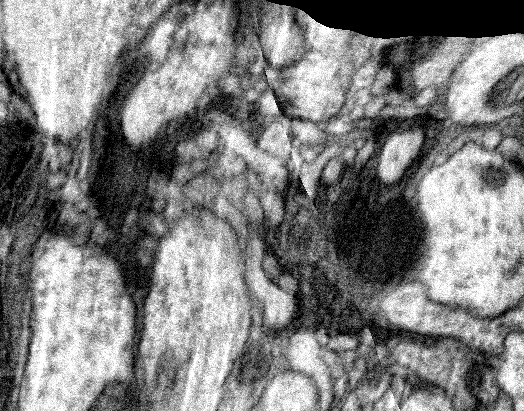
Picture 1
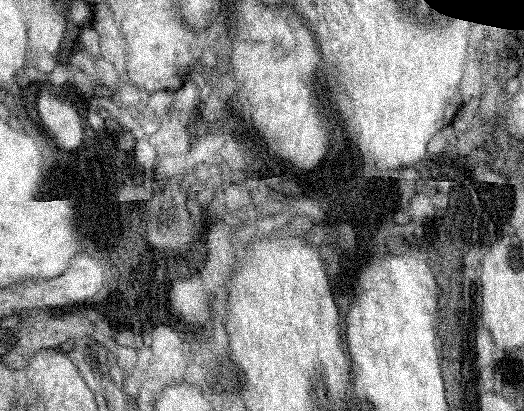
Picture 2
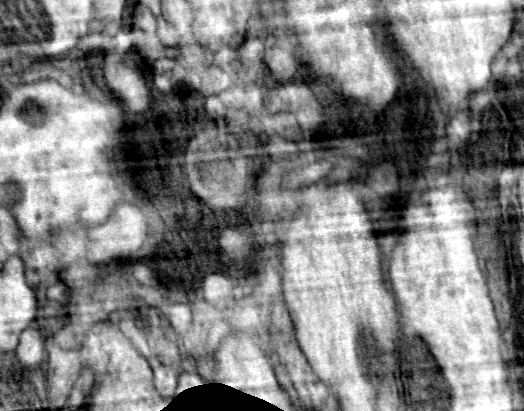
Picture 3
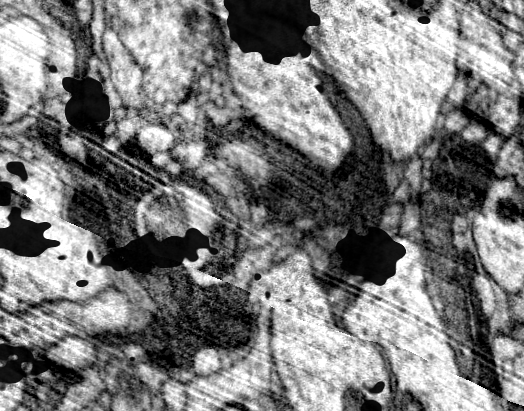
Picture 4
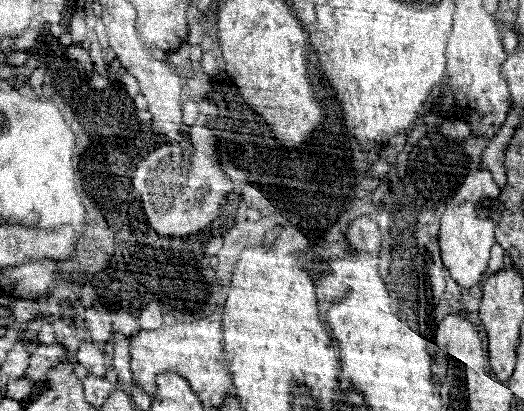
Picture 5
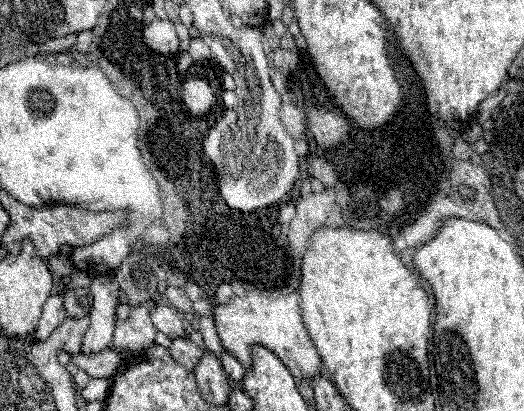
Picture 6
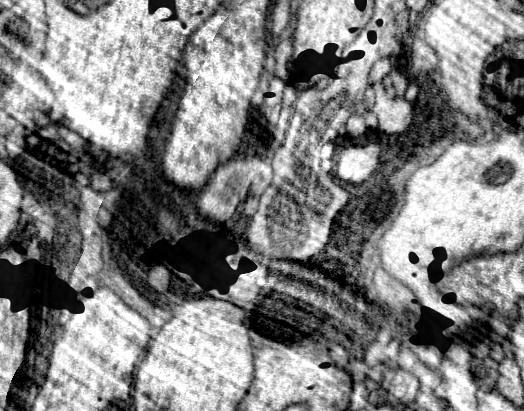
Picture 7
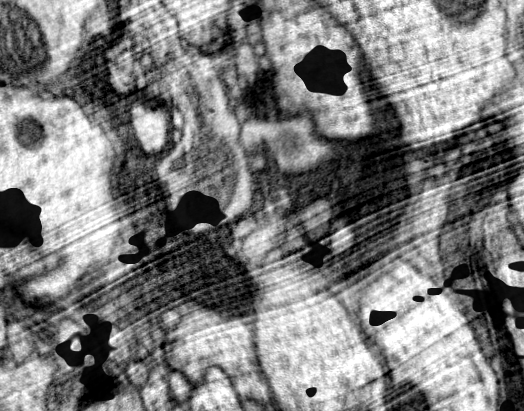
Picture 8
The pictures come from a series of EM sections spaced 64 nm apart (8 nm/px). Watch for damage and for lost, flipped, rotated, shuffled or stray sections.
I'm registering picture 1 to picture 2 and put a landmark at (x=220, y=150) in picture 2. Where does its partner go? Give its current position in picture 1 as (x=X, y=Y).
(x=221, y=141)

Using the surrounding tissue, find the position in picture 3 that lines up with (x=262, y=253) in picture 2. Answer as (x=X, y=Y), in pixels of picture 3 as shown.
(x=310, y=201)

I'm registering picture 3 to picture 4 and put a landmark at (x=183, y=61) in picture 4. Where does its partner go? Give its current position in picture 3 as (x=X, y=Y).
(x=238, y=3)

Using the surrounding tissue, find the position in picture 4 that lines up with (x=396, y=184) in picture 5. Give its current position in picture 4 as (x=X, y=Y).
(x=426, y=200)

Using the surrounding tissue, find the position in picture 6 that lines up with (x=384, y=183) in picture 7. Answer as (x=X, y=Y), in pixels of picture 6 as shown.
(x=169, y=118)

